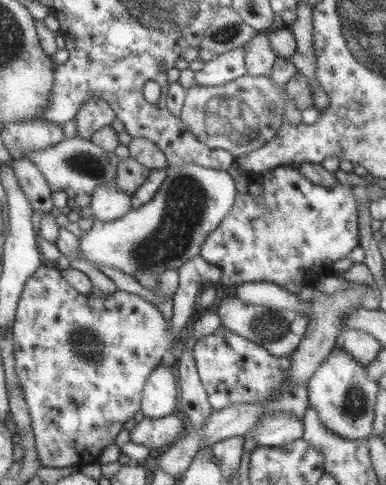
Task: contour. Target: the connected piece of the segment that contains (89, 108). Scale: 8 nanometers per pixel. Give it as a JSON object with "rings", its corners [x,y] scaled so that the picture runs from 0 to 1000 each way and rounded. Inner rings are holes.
{"rings":[[[233,200],[197,233],[197,282],[233,289],[241,274],[256,272],[262,264],[285,262],[295,243],[295,229],[269,208]]]}

